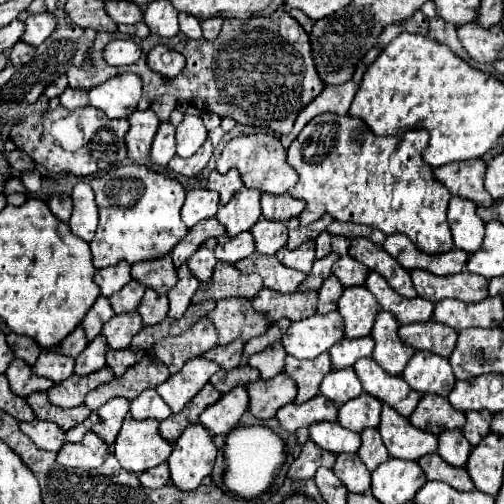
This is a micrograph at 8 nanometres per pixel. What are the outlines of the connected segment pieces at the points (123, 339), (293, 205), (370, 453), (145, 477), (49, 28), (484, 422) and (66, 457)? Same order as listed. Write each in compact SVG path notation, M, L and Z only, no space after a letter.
M128 311L124 315L114 315L104 327L102 335L108 341L110 349L126 349L130 347L132 337L142 329L142 319L138 311Z
M262 195L262 215L266 219L288 221L290 217L298 217L304 211L304 201L294 199L292 195Z
M364 429L362 433L360 433L360 437L362 437L362 447L358 449L358 455L360 455L360 459L364 461L364 465L370 469L370 471L374 471L380 463L384 463L390 455L388 455L388 451L386 451L386 447L384 447L384 443L382 443L382 439L380 439L380 433L376 431L376 429Z
M160 463L160 467L154 467L152 471L144 471L144 473L140 475L140 483L142 483L144 487L150 487L150 489L164 487L168 481L170 481L168 463Z
M40 13L40 15L30 15L26 21L26 31L22 35L22 41L28 45L38 47L52 31L56 29L56 17L52 13Z
M468 411L466 413L466 425L464 425L464 435L474 447L480 443L488 433L490 433L490 421L492 413L490 411Z
M88 431L80 443L64 443L64 447L58 451L58 463L62 463L64 467L96 469L108 455L110 447L96 433Z

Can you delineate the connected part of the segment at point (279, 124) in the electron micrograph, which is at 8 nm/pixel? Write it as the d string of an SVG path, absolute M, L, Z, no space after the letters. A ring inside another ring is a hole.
M286 11L270 17L224 19L216 41L194 41L180 33L172 39L150 35L148 39L136 41L142 47L142 57L132 67L110 67L102 61L100 51L88 51L88 61L68 71L68 85L88 91L120 71L132 71L142 77L144 97L148 101L156 101L156 97L170 93L202 111L212 111L218 117L232 117L242 125L268 127L282 135L292 131L298 113L324 89L312 61L308 33ZM154 45L168 45L186 57L186 67L178 77L164 79L160 73L148 71L146 55Z

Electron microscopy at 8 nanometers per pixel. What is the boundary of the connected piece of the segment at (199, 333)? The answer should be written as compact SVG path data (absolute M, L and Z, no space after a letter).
M204 317L194 327L190 327L184 335L166 337L152 347L156 359L160 359L170 373L178 373L182 365L192 359L204 355L208 349L216 347L216 327L212 327L210 319Z

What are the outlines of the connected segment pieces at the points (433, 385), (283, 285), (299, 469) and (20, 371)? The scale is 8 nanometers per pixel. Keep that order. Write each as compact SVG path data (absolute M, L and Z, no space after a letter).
M416 351L402 371L404 381L422 393L436 393L448 397L456 377L452 375L452 365L442 355L432 355L432 351Z
M254 251L248 259L240 259L236 269L242 273L258 273L264 279L264 285L282 293L292 293L304 281L304 273L284 267L274 255L260 255Z
M306 441L302 447L300 457L290 465L288 469L288 477L290 479L310 479L314 477L318 467L332 467L336 461L336 455L330 451L320 449L316 443Z
M14 359L10 363L10 367L6 369L6 377L10 381L10 389L20 397L28 397L34 391L48 391L54 385L52 379L36 375L22 359Z

